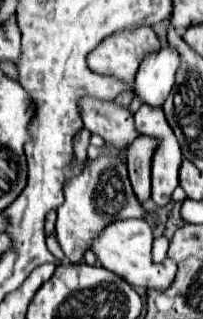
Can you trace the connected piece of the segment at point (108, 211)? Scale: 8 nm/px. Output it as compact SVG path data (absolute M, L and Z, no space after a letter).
M102 156L96 160L88 160L86 168L80 176L74 176L68 180L64 188L64 204L58 208L58 220L56 220L56 240L64 252L64 256L78 264L82 262L82 256L86 250L92 248L92 242L98 238L98 234L112 222L124 220L124 218L144 218L146 208L138 202L130 180L126 164L120 162L114 156Z

